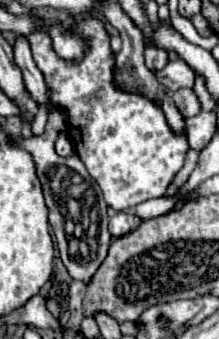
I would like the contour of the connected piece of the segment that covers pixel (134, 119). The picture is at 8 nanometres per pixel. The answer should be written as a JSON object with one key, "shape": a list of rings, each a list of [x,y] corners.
{"shape":[[[84,16],[76,20],[76,30],[84,30],[84,34],[92,34],[92,50],[84,54],[84,62],[64,62],[64,58],[56,58],[56,52],[52,50],[52,38],[48,34],[28,34],[28,42],[32,48],[32,58],[40,72],[44,74],[44,80],[52,92],[54,106],[66,116],[68,120],[68,136],[76,144],[76,154],[88,168],[90,176],[98,182],[104,200],[110,208],[116,212],[130,210],[132,206],[158,198],[166,192],[166,186],[172,182],[176,172],[184,166],[184,158],[188,152],[188,140],[184,132],[174,132],[162,108],[148,100],[142,94],[126,92],[122,90],[114,80],[114,52],[110,50],[110,36],[106,32],[106,26],[96,16]]]}

